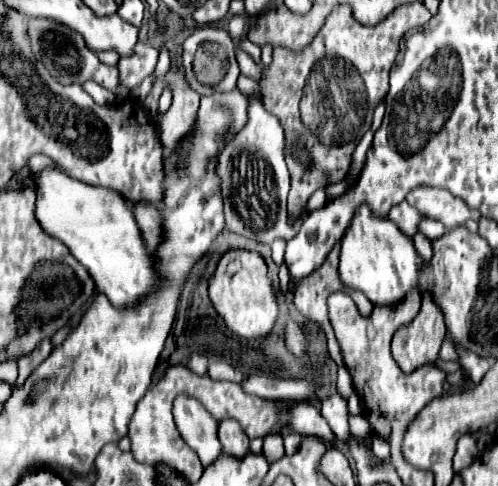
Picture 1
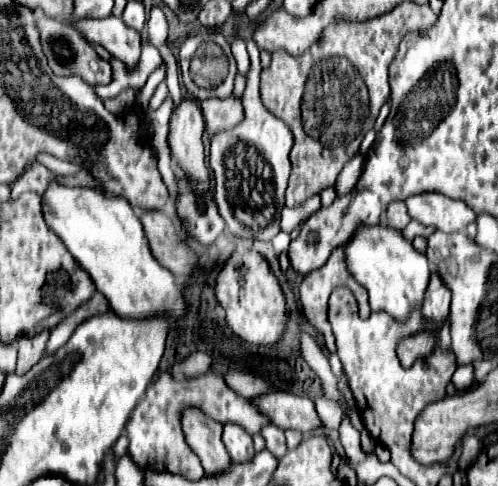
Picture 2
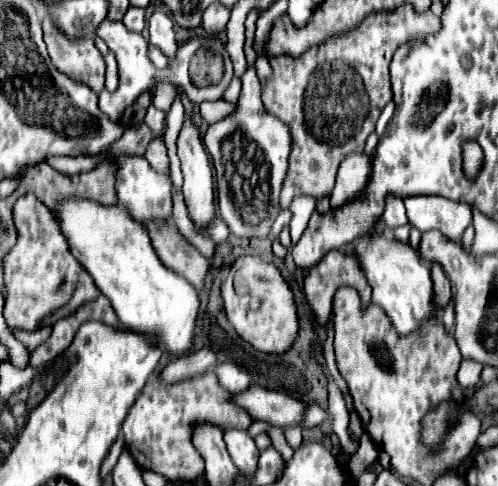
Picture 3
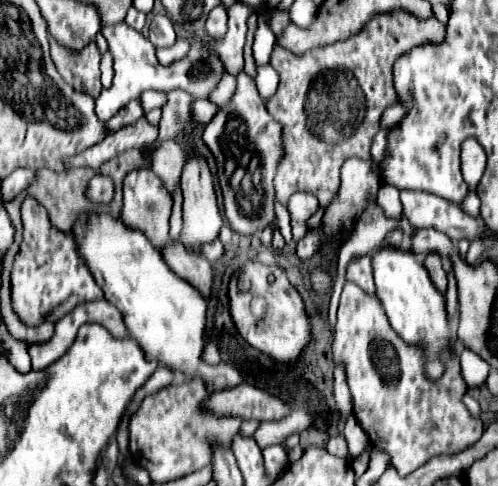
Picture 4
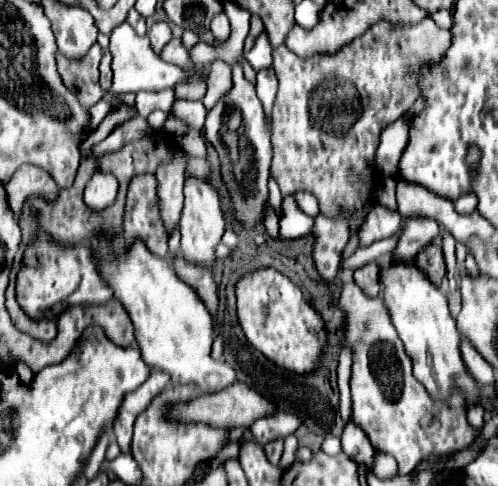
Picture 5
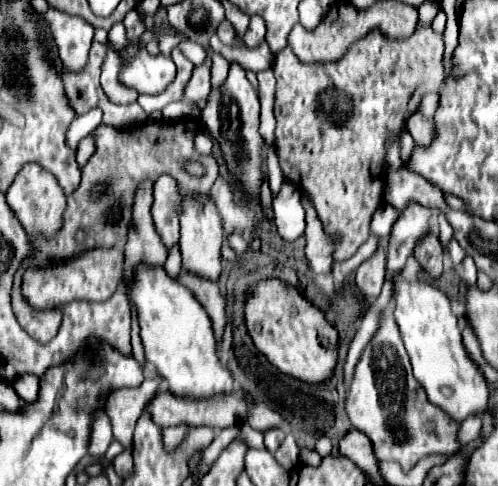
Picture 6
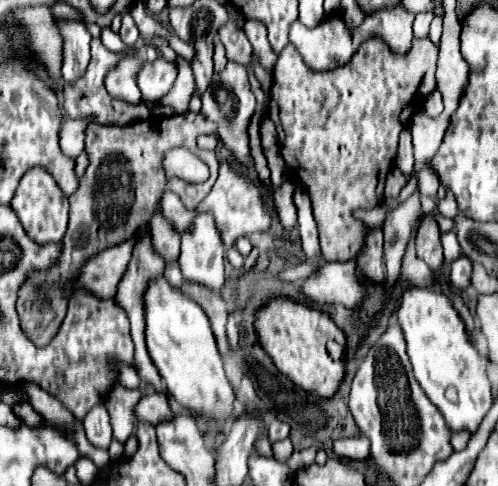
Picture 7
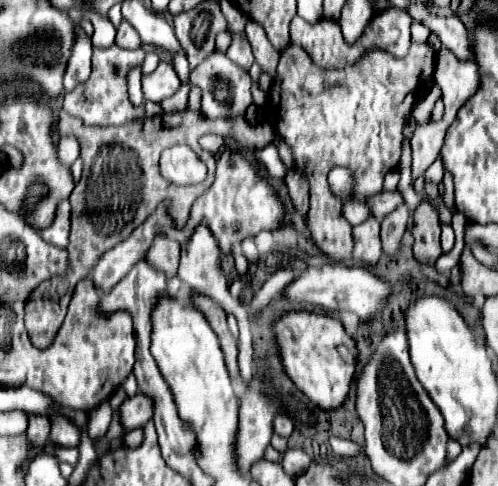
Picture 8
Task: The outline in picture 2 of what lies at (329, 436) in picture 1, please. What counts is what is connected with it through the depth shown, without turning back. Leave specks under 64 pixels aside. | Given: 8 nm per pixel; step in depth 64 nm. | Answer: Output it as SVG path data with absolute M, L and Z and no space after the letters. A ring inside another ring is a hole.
M270 392L254 398L254 404L270 416L272 424L282 430L310 432L322 428L314 402L308 396L298 396L292 392Z

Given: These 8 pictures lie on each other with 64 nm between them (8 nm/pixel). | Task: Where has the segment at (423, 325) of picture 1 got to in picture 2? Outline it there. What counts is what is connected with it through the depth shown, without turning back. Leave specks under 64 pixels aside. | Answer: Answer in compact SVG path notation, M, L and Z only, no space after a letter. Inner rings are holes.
M434 272L430 278L430 284L424 294L424 304L422 304L422 316L430 322L434 322L440 330L444 320L448 318L448 306L450 306L450 292L444 288L444 282L440 276ZM430 330L416 332L416 334L410 334L410 336L402 338L398 342L398 348L396 348L400 364L404 368L410 368L416 360L428 358L432 354L432 350L436 348L436 340L438 340L438 334L430 332Z

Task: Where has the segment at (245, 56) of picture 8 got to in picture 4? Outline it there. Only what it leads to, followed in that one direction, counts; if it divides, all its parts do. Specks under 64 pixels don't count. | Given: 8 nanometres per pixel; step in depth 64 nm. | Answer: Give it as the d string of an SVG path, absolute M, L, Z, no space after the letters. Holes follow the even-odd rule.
M216 6L216 8L208 14L206 32L210 34L210 38L214 38L214 40L224 38L224 34L226 34L226 20L228 20L228 14L226 14L226 8L224 8L224 6Z

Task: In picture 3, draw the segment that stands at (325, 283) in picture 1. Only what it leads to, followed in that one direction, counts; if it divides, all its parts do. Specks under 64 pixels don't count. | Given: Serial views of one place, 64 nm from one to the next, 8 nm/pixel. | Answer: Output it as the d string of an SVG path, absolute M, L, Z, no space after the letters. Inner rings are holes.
M330 250L328 256L324 256L324 260L320 264L312 266L308 270L306 278L304 278L304 294L306 294L308 308L312 310L312 316L314 316L316 324L320 324L324 330L328 330L328 318L330 318L330 310L332 310L332 296L334 296L336 288L340 288L340 286L356 288L364 308L370 304L370 288L368 288L368 282L364 280L364 276L360 276L360 268L358 268L356 260L346 256L342 250Z

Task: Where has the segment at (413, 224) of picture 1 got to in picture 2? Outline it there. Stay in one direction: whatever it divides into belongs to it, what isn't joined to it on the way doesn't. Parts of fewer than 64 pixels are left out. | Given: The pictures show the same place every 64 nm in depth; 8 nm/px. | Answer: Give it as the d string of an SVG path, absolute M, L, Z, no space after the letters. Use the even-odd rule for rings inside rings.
M392 202L392 204L390 204L388 214L386 214L388 226L398 228L398 230L404 230L410 220L412 220L412 218L410 218L410 214L406 212L406 204L404 204L404 202Z

